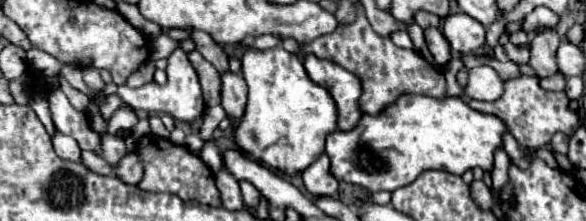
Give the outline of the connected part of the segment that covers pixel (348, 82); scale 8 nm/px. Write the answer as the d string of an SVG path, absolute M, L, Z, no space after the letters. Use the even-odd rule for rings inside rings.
M306 54L302 64L310 80L326 88L330 96L334 98L336 108L338 108L338 128L340 130L354 128L362 116L358 108L358 98L362 92L360 80L352 72L346 72L340 64L322 60L314 54Z

